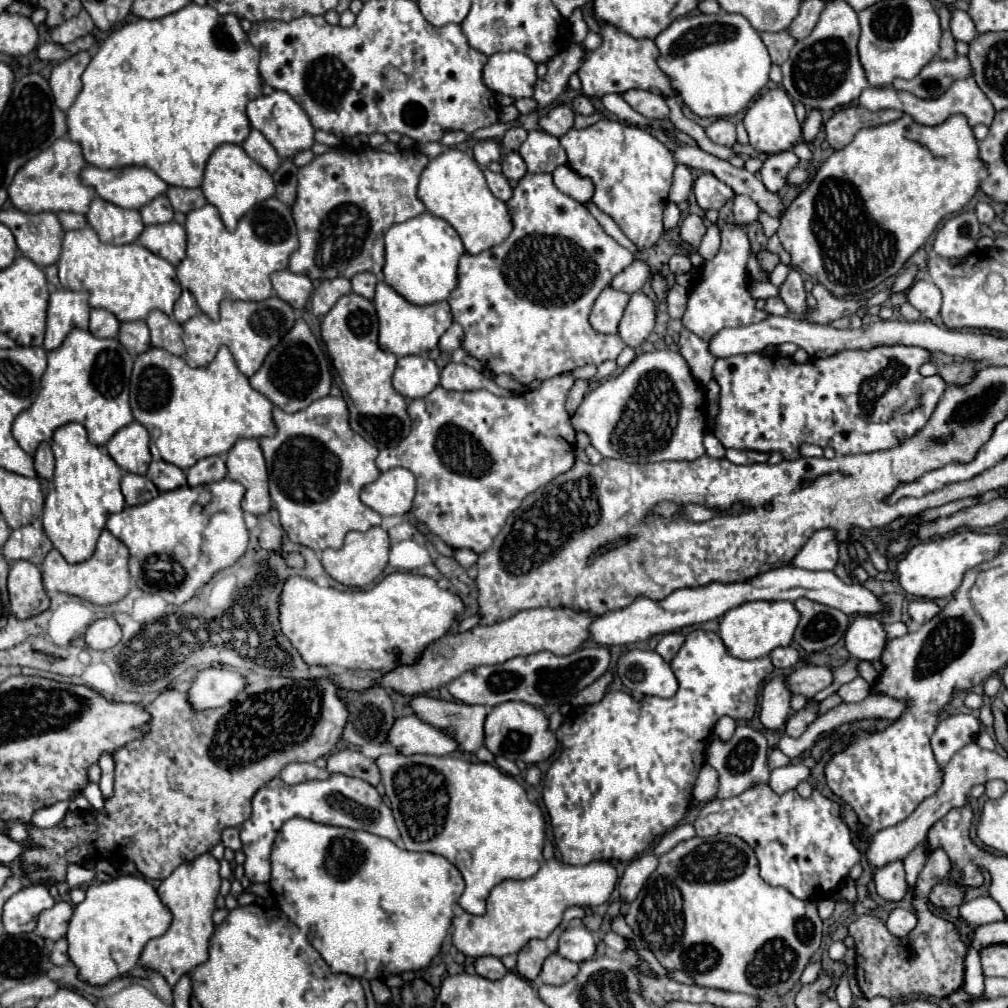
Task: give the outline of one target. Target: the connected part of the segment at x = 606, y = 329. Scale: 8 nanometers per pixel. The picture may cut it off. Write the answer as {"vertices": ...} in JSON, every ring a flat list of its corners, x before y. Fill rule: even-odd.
{"vertices":[[604,288,592,306,590,326,600,334,618,334,618,324,622,320,626,304,628,294,614,288]]}

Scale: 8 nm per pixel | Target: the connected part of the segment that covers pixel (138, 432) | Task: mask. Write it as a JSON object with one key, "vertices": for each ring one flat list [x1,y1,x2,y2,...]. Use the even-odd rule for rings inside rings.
{"vertices":[[132,422,110,438,106,450,122,470,134,474,146,474,150,464,148,444,150,444,148,430,142,424]]}

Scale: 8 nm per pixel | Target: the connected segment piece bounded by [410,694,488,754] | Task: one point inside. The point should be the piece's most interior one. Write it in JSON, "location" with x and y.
{"location":[463,722]}

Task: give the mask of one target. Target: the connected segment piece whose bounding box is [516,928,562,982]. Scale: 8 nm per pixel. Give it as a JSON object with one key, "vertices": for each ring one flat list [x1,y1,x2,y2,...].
{"vertices":[[556,928,548,938,544,940,530,940,520,952,516,962,516,972,526,978,528,982,534,982,542,970,542,962,556,952,558,948,558,936,562,928]]}

